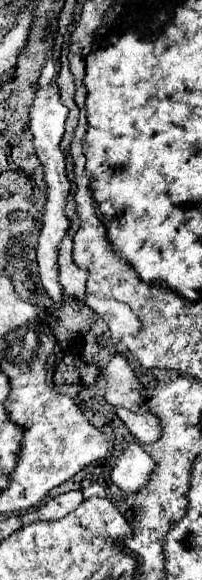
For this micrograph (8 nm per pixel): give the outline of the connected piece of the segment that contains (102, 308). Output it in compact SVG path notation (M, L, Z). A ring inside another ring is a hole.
M86 296L86 304L106 320L110 334L114 340L120 340L128 330L130 332L138 332L142 322L138 316L134 316L134 312L116 300L104 300L104 298L96 298L96 296Z

